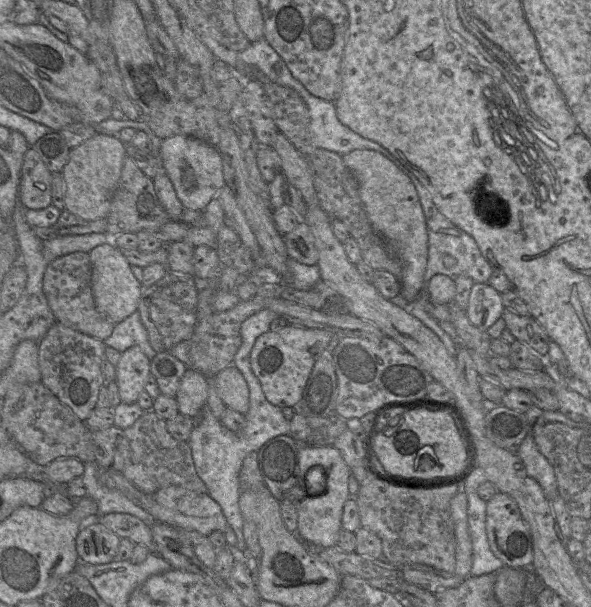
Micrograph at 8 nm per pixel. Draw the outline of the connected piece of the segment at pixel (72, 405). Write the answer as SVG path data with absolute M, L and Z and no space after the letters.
M56 322L38 343L42 383L81 420L86 421L96 407L100 388L105 383L102 362L104 341Z

